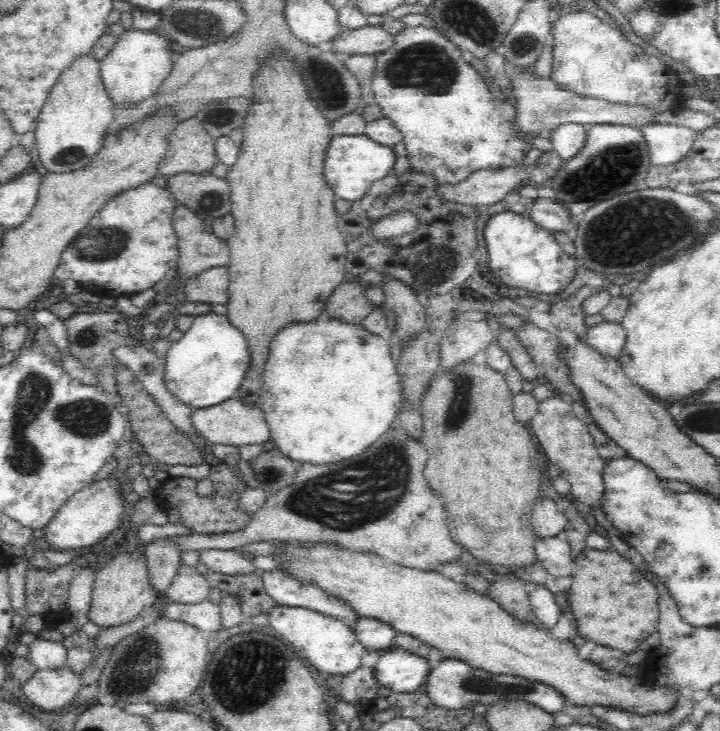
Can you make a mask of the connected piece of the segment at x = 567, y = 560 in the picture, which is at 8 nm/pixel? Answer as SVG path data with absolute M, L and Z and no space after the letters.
M557 536L536 537L534 541L535 558L554 577L570 576L574 572L574 557L568 541Z

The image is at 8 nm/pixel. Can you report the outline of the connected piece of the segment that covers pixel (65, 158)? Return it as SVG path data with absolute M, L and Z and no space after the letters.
M84 53L76 57L61 73L50 89L48 98L41 108L37 125L34 128L36 145L39 155L39 166L44 166L47 172L70 172L85 167L93 160L95 154L101 149L106 138L109 125L114 118L113 102L102 84L100 75L100 61L94 53Z

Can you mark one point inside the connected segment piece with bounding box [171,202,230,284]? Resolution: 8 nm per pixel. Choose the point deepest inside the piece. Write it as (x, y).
(198, 249)

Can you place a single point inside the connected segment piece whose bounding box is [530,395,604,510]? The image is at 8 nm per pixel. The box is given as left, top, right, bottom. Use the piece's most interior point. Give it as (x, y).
(560, 430)

